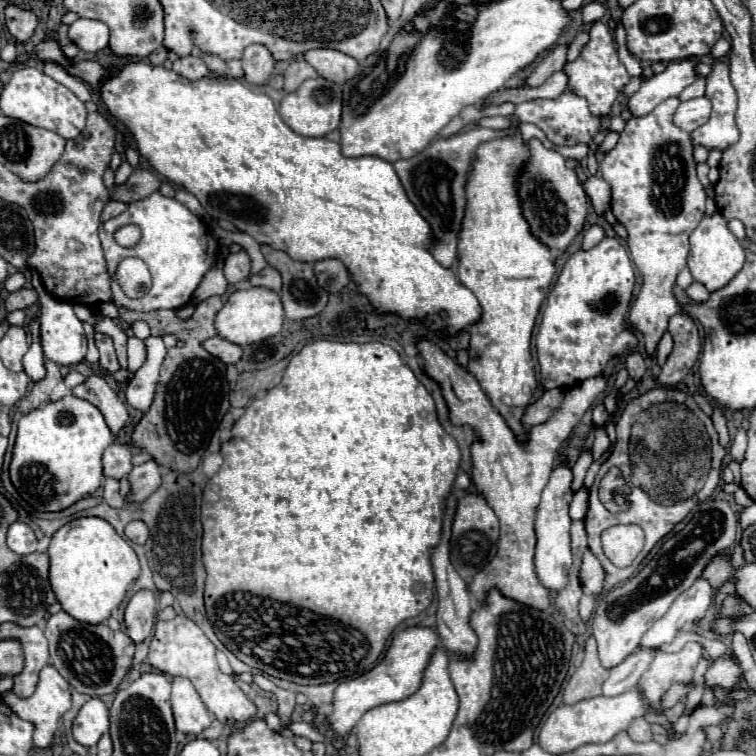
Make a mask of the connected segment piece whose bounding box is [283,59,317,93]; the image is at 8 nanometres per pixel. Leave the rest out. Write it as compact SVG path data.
M303 59L299 61L293 61L287 71L285 71L285 85L283 85L283 91L285 93L291 93L291 91L297 91L297 87L305 81L305 79L311 79L311 77L317 77L317 71L305 63Z

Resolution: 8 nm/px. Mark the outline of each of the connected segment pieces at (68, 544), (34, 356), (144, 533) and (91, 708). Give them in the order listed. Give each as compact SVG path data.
M79 517L63 525L49 543L49 583L63 609L83 623L101 623L119 607L129 585L139 577L133 547L101 517Z
M31 319L29 333L31 333L31 347L23 357L23 371L29 375L31 381L37 383L37 381L45 379L45 355L43 355L43 349L41 349L39 319Z
M131 521L127 527L125 527L125 535L127 539L131 539L133 543L145 543L147 537L149 537L149 531L147 531L147 525L143 521Z
M89 699L73 721L73 737L85 747L93 747L103 733L109 731L109 709L99 699Z

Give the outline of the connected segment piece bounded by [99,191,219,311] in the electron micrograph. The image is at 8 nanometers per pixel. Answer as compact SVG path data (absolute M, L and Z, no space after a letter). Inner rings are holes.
M159 191L153 195L139 199L137 203L129 203L129 209L99 227L99 239L105 251L107 269L111 275L115 275L115 269L121 259L125 257L139 257L145 261L145 265L151 271L153 287L147 295L139 299L131 299L123 295L119 283L111 283L113 291L113 303L123 305L133 311L151 311L151 309L179 309L185 303L191 301L193 291L197 289L203 275L211 269L217 257L217 241L211 237L207 227L179 201L163 197ZM123 225L139 225L141 229L141 241L133 247L121 247L117 245L113 233Z

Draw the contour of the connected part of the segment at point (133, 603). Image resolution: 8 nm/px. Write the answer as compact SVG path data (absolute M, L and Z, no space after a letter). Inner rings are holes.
M137 591L129 599L125 607L125 633L135 645L143 643L149 637L155 621L155 609L157 601L151 591Z

